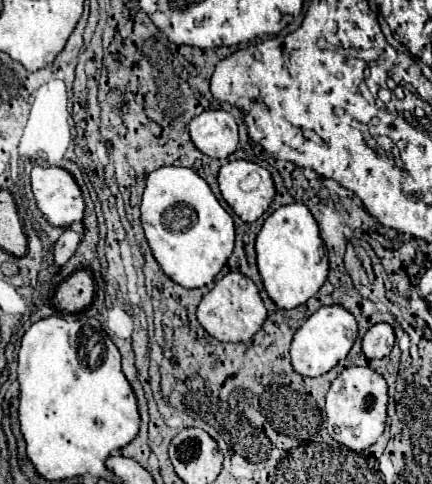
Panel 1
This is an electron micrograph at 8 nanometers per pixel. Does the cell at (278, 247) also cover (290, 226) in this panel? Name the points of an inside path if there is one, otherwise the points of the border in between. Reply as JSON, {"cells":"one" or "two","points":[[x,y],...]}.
{"cells":"one","points":[[282,236]]}

